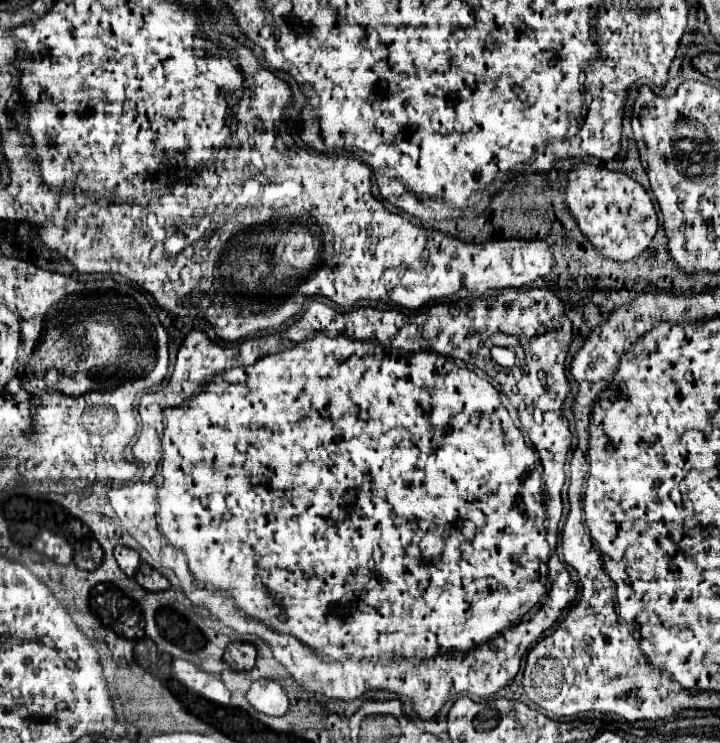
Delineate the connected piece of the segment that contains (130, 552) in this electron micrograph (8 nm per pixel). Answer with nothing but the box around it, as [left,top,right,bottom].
[115,545,141,577]

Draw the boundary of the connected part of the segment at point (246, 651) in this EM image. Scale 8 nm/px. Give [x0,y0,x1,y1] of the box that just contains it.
[223,641,257,671]

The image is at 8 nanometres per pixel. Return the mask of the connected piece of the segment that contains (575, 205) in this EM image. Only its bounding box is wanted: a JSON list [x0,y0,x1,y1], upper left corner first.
[567,165,657,261]

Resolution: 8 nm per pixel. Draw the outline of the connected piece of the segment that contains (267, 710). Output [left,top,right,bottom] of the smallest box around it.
[247,679,289,717]

